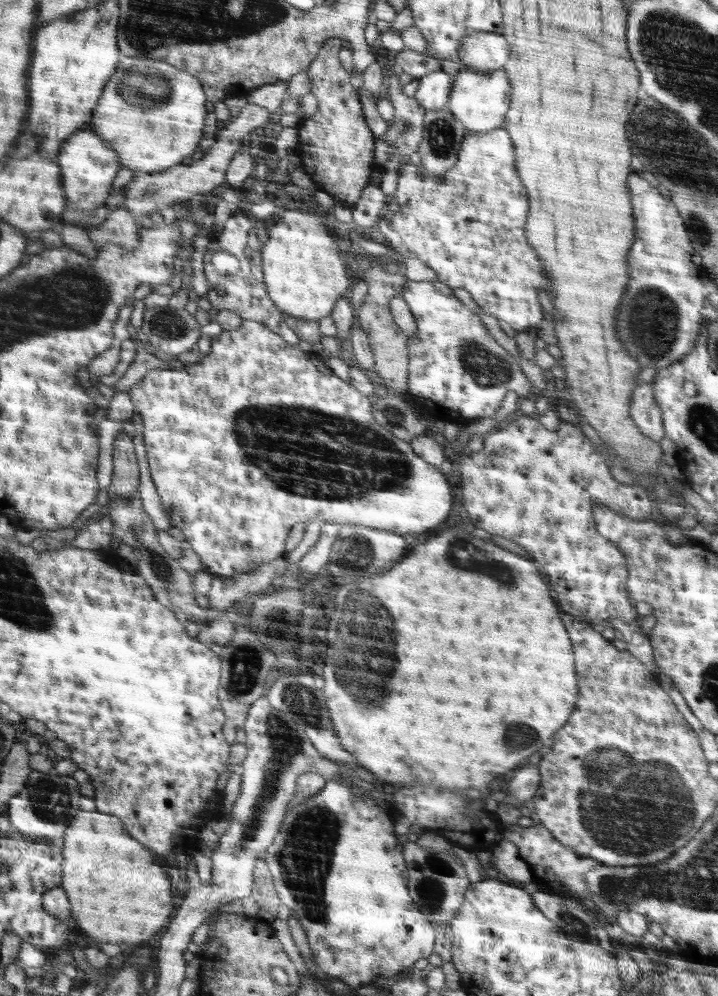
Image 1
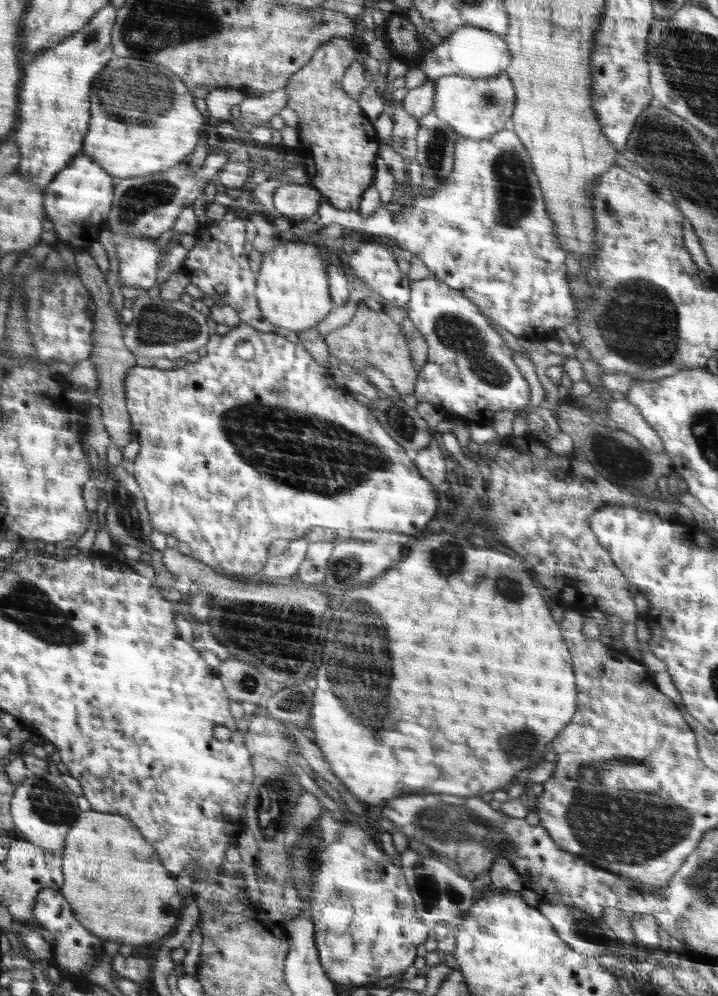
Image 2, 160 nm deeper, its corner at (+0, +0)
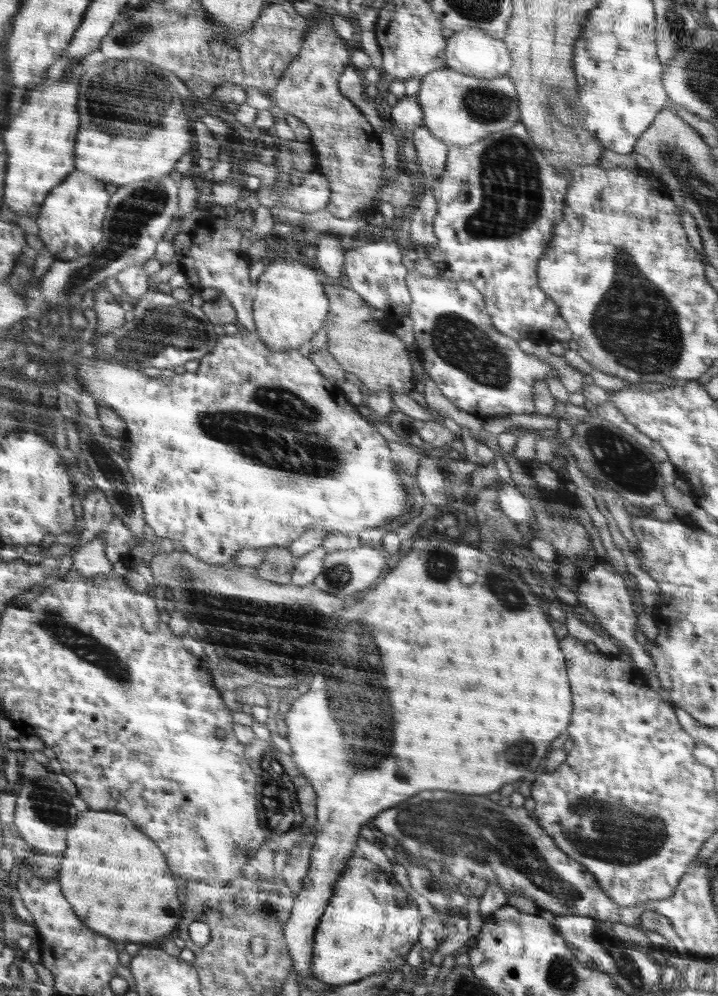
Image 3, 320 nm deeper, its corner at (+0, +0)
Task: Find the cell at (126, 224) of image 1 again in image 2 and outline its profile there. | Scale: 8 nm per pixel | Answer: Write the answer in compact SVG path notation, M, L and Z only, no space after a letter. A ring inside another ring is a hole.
M125 238L117 247L122 287L151 289L158 278L156 270L160 253L155 240Z

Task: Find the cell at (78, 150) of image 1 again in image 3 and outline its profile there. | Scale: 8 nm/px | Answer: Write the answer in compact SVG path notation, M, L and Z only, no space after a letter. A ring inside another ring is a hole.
M77 170L48 194L35 221L39 228L38 238L56 261L76 260L88 256L98 247L110 197L101 180Z

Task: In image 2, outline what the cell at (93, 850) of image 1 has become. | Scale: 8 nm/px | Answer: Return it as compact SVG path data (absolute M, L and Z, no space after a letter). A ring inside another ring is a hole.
M94 810L81 813L77 820L69 830L70 838L66 838L66 850L62 851L62 862L66 862L66 886L62 885L59 890L65 898L70 898L69 906L74 906L74 914L82 918L82 926L90 926L94 934L122 944L154 943L168 934L180 918L182 898L176 892L174 880L158 860L156 850L142 838L137 826L122 815Z

